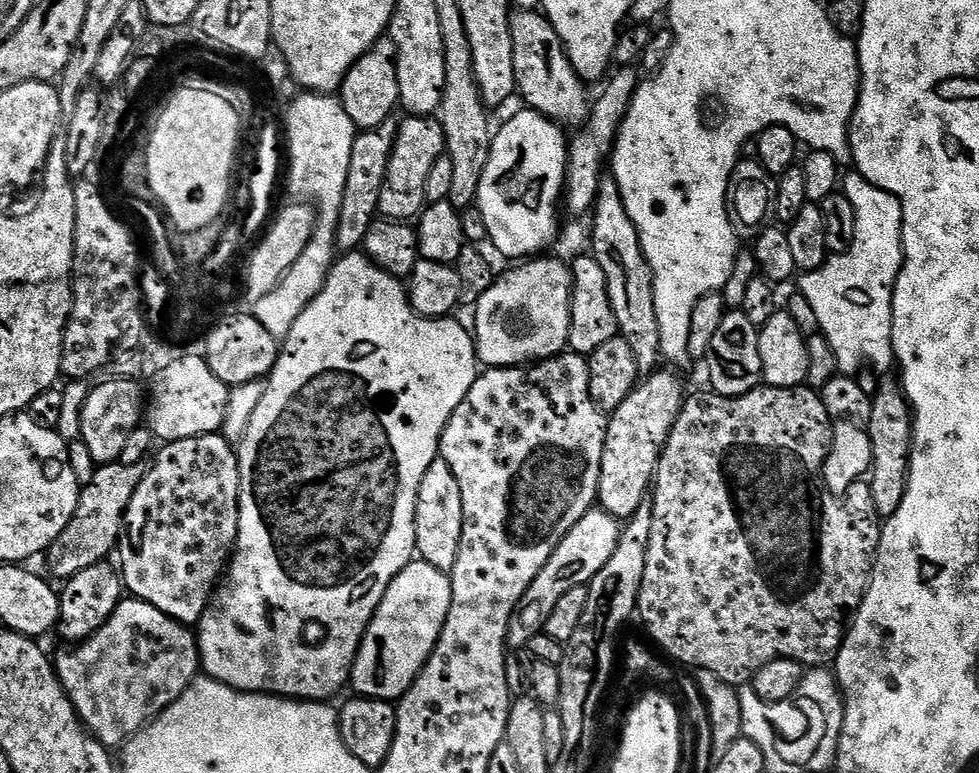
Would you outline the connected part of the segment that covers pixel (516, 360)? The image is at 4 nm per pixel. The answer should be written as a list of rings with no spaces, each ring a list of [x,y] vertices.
[[[532,260],[529,264],[509,267],[480,296],[474,307],[476,313],[476,359],[485,369],[518,368],[533,362],[551,360],[568,348],[572,318],[572,270],[560,260]]]

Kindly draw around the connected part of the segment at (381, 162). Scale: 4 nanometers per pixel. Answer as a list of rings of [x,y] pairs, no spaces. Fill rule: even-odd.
[[[393,118],[382,122],[382,126],[357,131],[354,150],[350,150],[350,170],[346,174],[346,194],[342,194],[342,210],[340,211],[338,230],[336,231],[336,246],[341,253],[347,254],[357,251],[363,245],[373,219],[380,211],[378,198],[382,194],[382,182],[386,178],[386,166],[390,166],[390,154],[394,150],[394,142],[399,129],[400,120]]]

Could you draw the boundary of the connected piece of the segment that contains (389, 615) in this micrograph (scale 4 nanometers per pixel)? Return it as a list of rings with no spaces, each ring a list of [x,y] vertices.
[[[413,559],[411,564],[406,565],[397,574],[394,582],[390,582],[374,618],[364,632],[364,641],[360,644],[356,661],[352,664],[351,687],[356,687],[356,692],[361,697],[391,702],[399,701],[401,696],[408,693],[410,686],[416,681],[416,675],[422,671],[426,661],[432,657],[432,652],[440,641],[451,605],[452,582],[449,573],[430,566],[425,560]]]

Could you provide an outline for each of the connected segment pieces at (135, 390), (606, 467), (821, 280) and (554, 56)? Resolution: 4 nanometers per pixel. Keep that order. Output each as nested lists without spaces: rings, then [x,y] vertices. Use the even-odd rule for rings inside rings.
[[[108,378],[105,384],[96,384],[81,408],[81,432],[79,439],[88,447],[97,465],[119,461],[130,434],[141,427],[146,416],[146,392],[140,389],[139,379]]]
[[[657,370],[643,382],[637,383],[626,402],[622,402],[622,406],[611,413],[602,454],[598,504],[617,520],[629,521],[649,495],[660,456],[664,453],[685,403],[683,382],[672,372]]]
[[[855,170],[849,172],[849,176],[847,173],[847,175],[843,177],[842,191],[846,198],[850,198],[850,206],[854,206],[854,215],[858,217],[858,234],[854,234],[854,246],[849,252],[829,255],[828,261],[818,270],[803,273],[803,275],[799,277],[799,280],[801,280],[798,292],[799,295],[806,298],[806,302],[810,302],[810,306],[814,306],[814,314],[820,323],[819,331],[830,342],[830,350],[834,350],[834,358],[838,358],[838,369],[843,375],[855,377],[865,366],[877,374],[888,374],[891,373],[888,372],[891,368],[893,371],[894,361],[896,359],[896,355],[892,349],[892,292],[896,289],[896,279],[900,273],[901,266],[904,264],[904,243],[902,242],[904,215],[902,214],[902,206],[898,202],[896,196],[892,196],[886,190],[882,190],[878,186],[871,184],[862,173]]]
[[[513,11],[511,13],[510,38],[514,38],[514,78],[519,99],[524,99],[529,109],[533,112],[541,112],[549,120],[559,122],[561,125],[583,125],[590,115],[590,95],[586,89],[585,81],[580,79],[579,74],[568,57],[568,51],[564,48],[562,38],[554,30],[543,11],[534,12]]]

